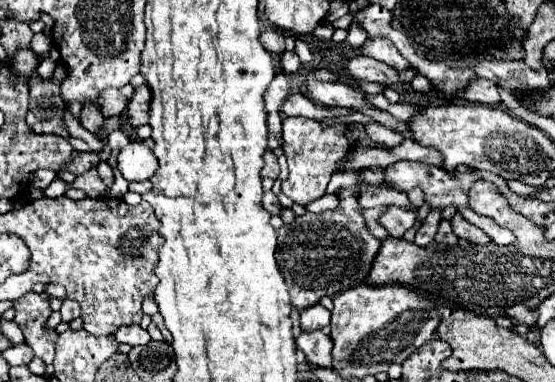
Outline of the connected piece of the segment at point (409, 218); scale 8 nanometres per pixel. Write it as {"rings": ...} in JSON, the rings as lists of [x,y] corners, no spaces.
{"rings":[[[391,205],[389,211],[381,217],[381,225],[391,233],[391,237],[401,239],[403,233],[405,233],[407,229],[413,227],[415,217],[417,217],[415,213],[411,213],[411,211],[403,211],[401,207]]]}

